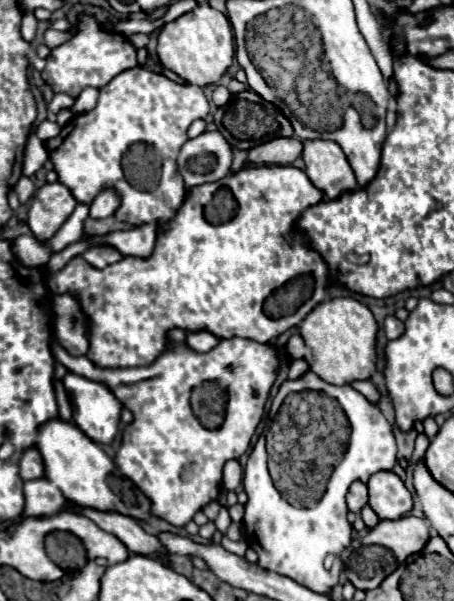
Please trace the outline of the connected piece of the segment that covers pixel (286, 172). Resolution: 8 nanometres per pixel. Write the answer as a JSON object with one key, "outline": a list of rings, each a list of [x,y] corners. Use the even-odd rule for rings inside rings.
{"outline":[[[293,165],[245,167],[239,173],[227,175],[215,183],[191,187],[175,219],[163,233],[157,235],[157,243],[149,259],[125,257],[123,261],[107,265],[105,269],[95,269],[81,255],[77,255],[61,271],[47,277],[47,287],[51,293],[69,291],[79,297],[83,311],[91,319],[91,347],[87,357],[103,369],[151,365],[165,349],[165,333],[171,327],[185,331],[207,329],[221,339],[245,337],[259,343],[271,343],[285,331],[297,327],[303,317],[327,297],[333,285],[329,265],[321,253],[309,247],[301,235],[295,241],[295,235],[299,233],[295,227],[301,211],[317,205],[321,199],[321,189],[313,187],[311,179]],[[301,275],[307,277],[309,283],[303,285],[303,297],[291,301],[291,313],[277,319],[267,315],[265,301],[287,281]]]}

